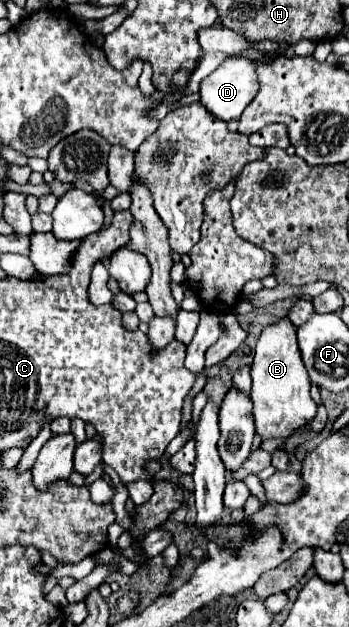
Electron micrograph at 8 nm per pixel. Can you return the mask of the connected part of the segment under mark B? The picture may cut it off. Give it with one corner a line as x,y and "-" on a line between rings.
288,317
264,327
252,363
252,393
254,423
258,435
264,439
286,439
294,429
306,425
316,415
316,403
310,397
310,379
300,355
296,327

